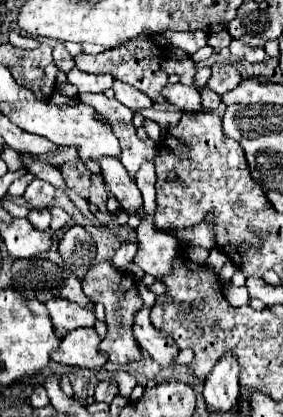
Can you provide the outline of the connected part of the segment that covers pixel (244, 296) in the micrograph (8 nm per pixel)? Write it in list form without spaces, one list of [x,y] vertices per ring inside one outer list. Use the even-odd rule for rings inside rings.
[[[228,285],[228,287],[224,289],[224,295],[226,295],[228,303],[230,303],[230,305],[234,305],[234,307],[248,305],[248,301],[250,301],[246,287],[234,287],[234,285]]]

